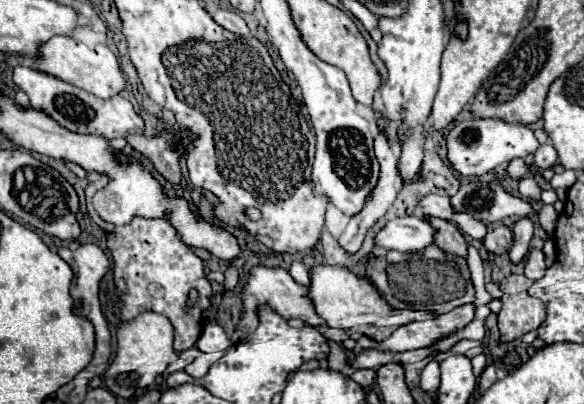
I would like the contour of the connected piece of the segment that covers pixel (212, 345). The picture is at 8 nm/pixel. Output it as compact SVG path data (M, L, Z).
M207 322L200 334L200 340L196 342L196 346L202 352L218 352L218 350L226 350L232 346L232 340L226 336L224 328L216 322Z

